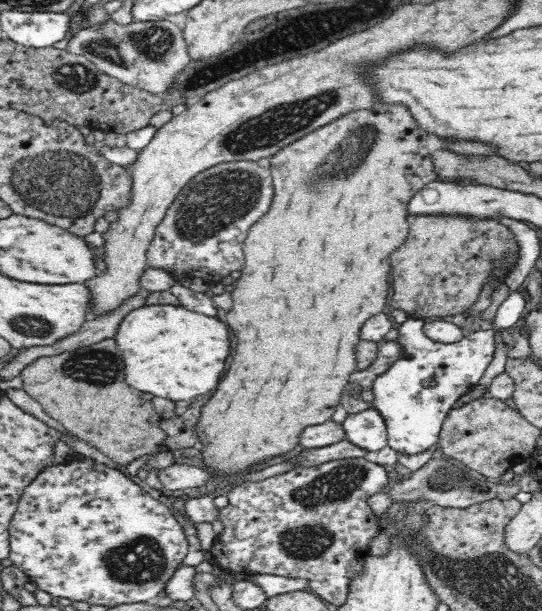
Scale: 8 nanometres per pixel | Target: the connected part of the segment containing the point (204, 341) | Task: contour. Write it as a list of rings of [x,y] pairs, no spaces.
[[[145,305],[130,310],[114,338],[124,355],[126,383],[170,401],[190,401],[214,389],[232,347],[226,324],[180,305]]]

